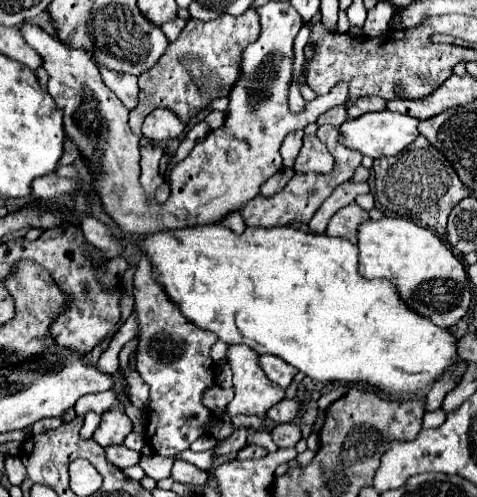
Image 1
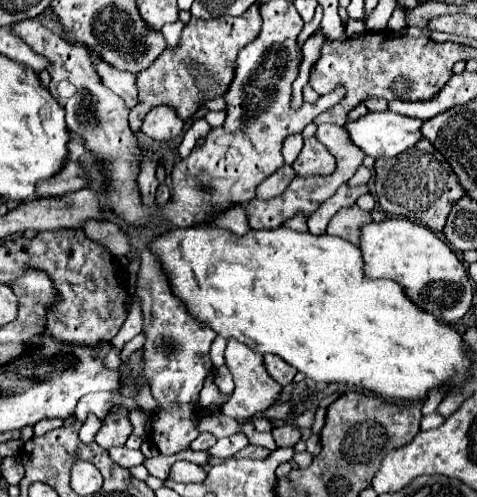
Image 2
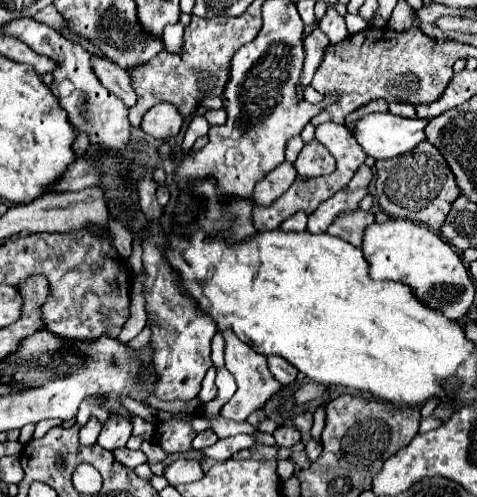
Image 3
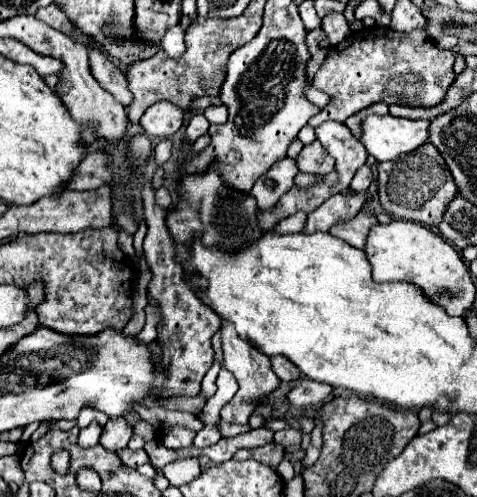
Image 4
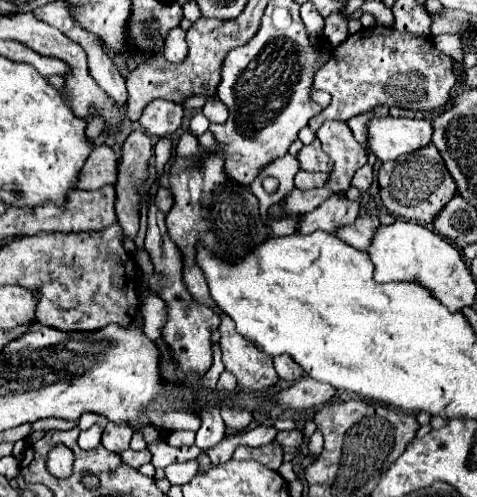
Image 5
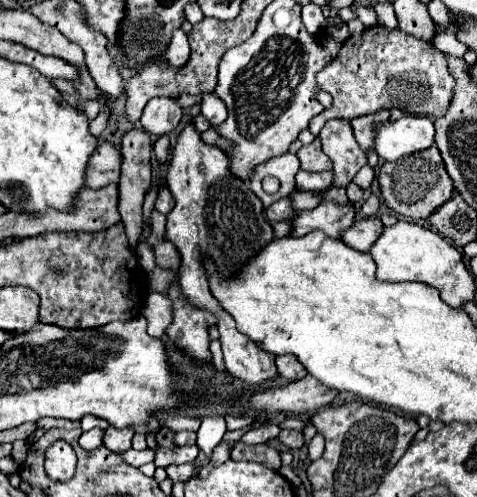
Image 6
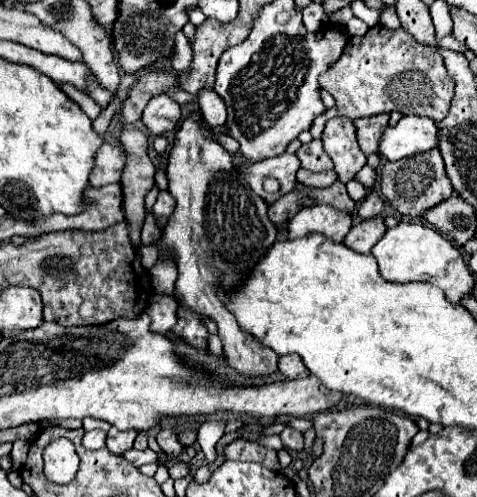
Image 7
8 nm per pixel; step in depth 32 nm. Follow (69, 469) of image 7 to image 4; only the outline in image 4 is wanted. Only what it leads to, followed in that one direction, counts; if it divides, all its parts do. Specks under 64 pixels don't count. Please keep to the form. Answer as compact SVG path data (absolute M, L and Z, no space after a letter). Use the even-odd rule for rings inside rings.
M68 450L54 452L50 464L52 464L52 470L56 470L56 472L60 472L60 474L64 476L64 472L68 472L68 468L70 468L70 456L68 456Z

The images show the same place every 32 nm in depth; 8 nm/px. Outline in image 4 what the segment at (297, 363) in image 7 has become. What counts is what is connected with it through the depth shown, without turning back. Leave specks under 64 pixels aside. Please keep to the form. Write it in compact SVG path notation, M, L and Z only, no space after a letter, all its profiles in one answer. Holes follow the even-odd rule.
M272 356L272 370L278 374L280 380L290 382L290 380L298 380L300 378L300 370L294 368L294 364L286 358L286 356Z

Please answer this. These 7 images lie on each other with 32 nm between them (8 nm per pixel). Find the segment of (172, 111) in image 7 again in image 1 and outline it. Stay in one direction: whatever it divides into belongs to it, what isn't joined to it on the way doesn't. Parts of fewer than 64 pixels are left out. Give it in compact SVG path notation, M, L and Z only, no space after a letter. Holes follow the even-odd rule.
M166 108L152 110L142 124L142 134L156 142L178 138L182 130L184 130L184 124L180 122L180 118L172 110L166 110Z

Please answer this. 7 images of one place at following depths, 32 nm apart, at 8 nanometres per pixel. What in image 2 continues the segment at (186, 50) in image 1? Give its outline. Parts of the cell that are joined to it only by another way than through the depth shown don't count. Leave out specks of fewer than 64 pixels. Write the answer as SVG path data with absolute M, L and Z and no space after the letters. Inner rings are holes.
M254 2L242 16L218 16L212 20L190 18L184 26L178 48L166 48L146 70L136 74L138 104L130 110L130 128L140 130L144 116L160 104L172 106L182 120L188 120L204 100L224 96L232 82L234 58L242 46L252 42L260 32L260 6Z

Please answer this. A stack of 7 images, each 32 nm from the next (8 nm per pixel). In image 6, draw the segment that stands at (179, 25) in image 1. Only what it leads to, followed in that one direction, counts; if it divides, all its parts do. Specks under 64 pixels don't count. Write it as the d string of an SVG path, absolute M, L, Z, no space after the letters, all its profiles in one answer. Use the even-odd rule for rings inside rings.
M178 30L174 36L172 36L172 42L170 42L170 48L168 48L168 62L174 66L174 68L182 68L184 62L188 62L188 54L190 54L190 44L188 44L188 36Z

